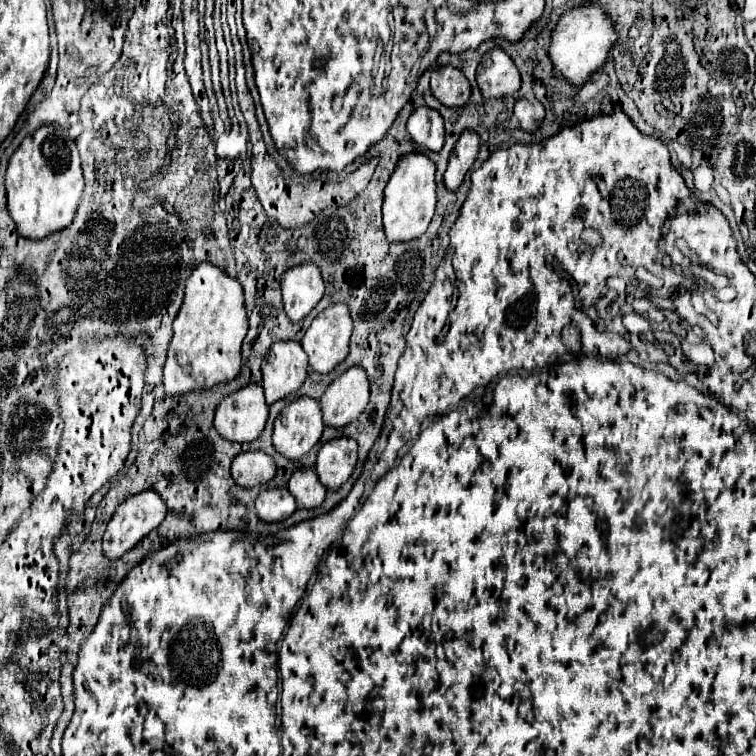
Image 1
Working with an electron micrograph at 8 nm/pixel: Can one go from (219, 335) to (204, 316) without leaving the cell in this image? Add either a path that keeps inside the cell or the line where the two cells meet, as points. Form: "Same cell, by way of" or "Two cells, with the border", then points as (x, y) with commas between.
Same cell, by way of (213, 328)

